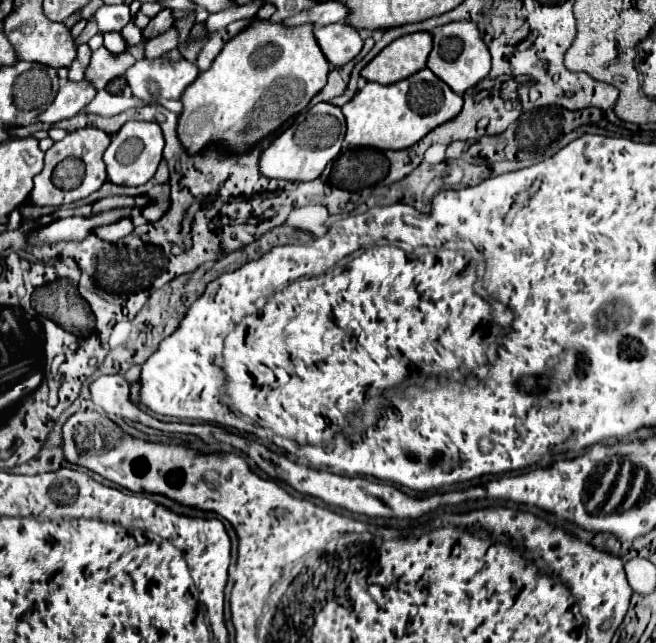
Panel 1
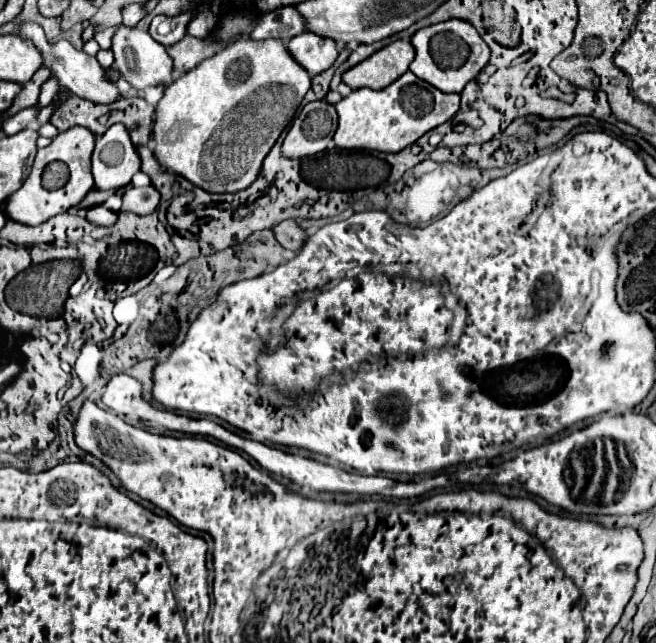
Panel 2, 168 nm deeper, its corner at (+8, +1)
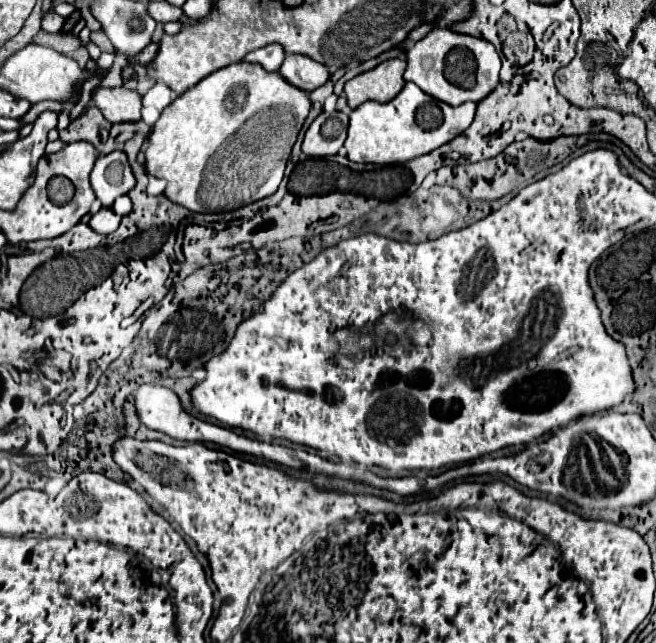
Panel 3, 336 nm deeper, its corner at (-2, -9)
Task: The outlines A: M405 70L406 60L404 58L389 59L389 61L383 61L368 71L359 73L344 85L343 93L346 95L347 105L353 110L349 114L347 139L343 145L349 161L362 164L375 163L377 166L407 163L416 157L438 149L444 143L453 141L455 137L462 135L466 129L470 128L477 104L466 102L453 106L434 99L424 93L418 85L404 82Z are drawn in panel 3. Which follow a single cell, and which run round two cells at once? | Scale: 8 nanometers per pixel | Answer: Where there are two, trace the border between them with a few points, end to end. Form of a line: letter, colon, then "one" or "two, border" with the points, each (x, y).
A: two, border (405, 82), (403, 87), (390, 100), (386, 102), (366, 100), (352, 109)

